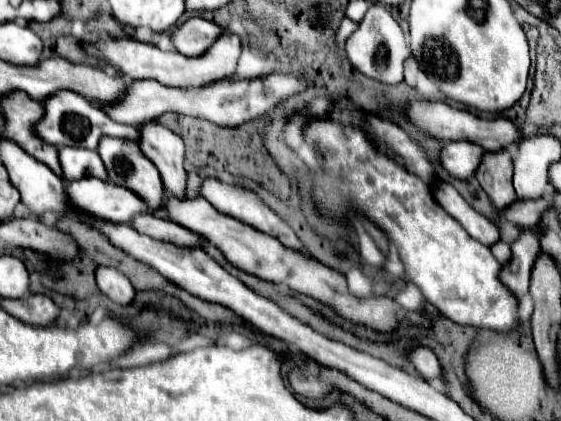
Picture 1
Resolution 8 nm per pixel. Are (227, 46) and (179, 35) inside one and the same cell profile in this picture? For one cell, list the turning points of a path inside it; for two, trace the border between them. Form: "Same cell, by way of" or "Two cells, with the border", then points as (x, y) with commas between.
Two cells, with the border (177, 51), (191, 58), (198, 58), (206, 54), (207, 50), (210, 50), (211, 46), (218, 42), (223, 34), (228, 33)

